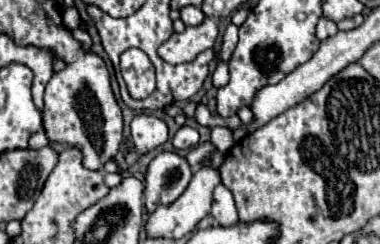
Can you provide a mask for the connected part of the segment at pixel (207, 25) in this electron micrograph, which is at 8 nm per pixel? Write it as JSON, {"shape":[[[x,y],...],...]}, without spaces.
{"shape":[[[204,18],[202,24],[198,26],[188,26],[180,34],[172,34],[160,48],[158,54],[168,62],[168,64],[184,64],[192,62],[200,52],[212,48],[218,40],[218,22],[212,18]]]}

